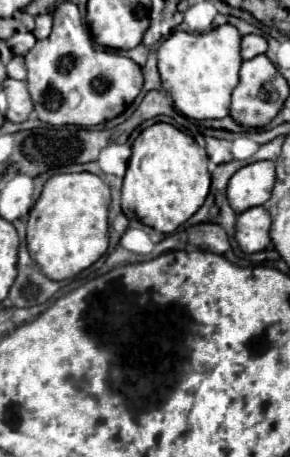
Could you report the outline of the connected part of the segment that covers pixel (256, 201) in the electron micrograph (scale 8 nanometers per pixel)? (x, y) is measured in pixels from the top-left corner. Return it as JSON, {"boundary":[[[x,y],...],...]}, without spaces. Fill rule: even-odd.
{"boundary":[[[262,160],[240,168],[228,182],[228,200],[236,214],[248,208],[262,206],[274,188],[274,162]]]}

